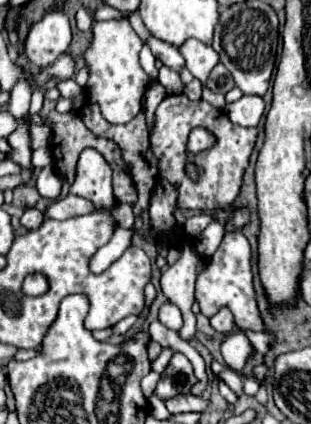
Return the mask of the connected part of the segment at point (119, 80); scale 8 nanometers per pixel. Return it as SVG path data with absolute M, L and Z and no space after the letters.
M110 19L94 23L92 33L94 33L92 41L88 49L82 53L84 65L90 71L86 83L86 97L92 103L100 105L102 115L110 123L128 123L130 119L136 117L136 113L142 111L144 93L150 83L138 59L142 49L142 39L134 33L128 19Z

